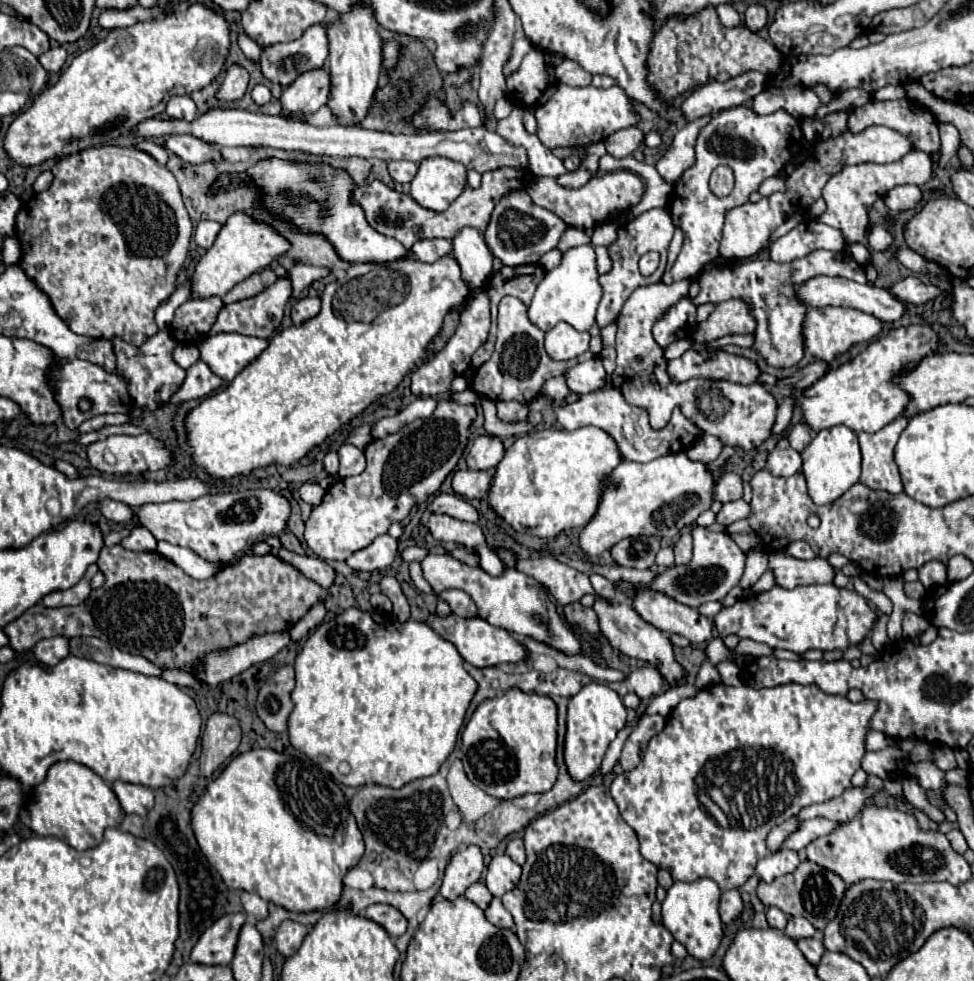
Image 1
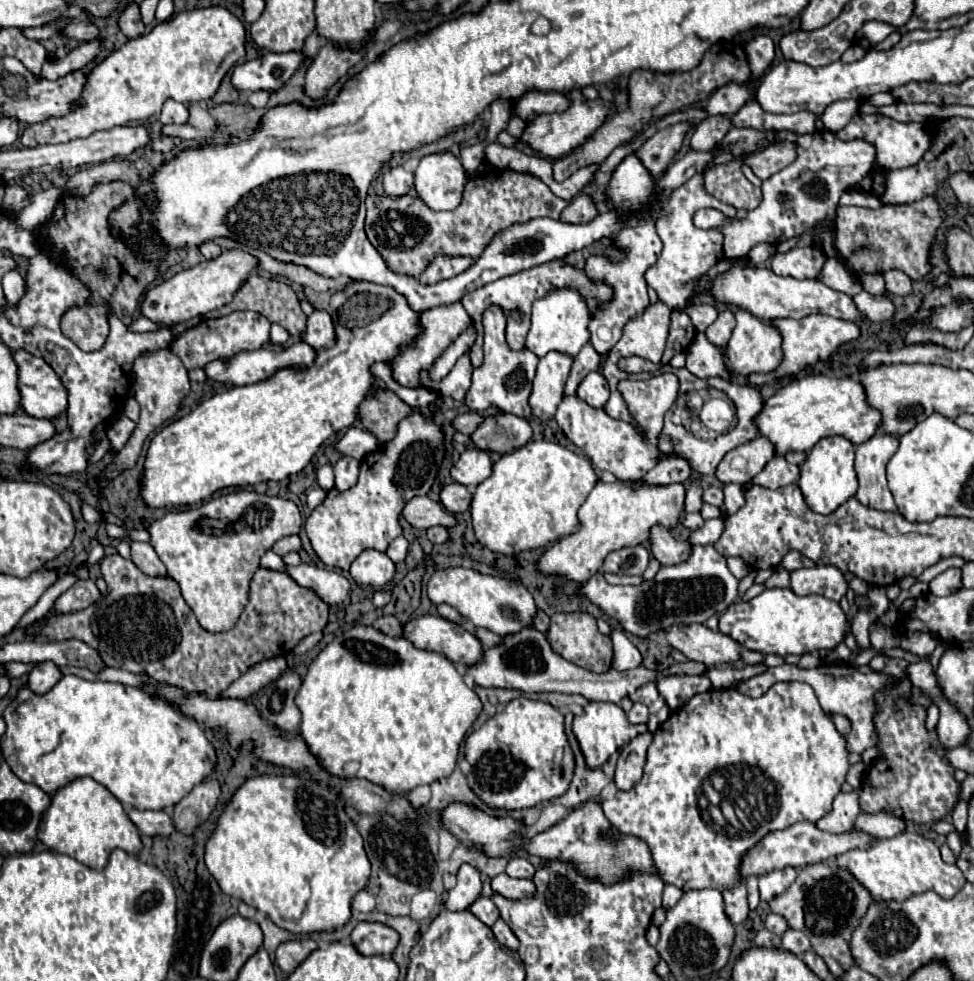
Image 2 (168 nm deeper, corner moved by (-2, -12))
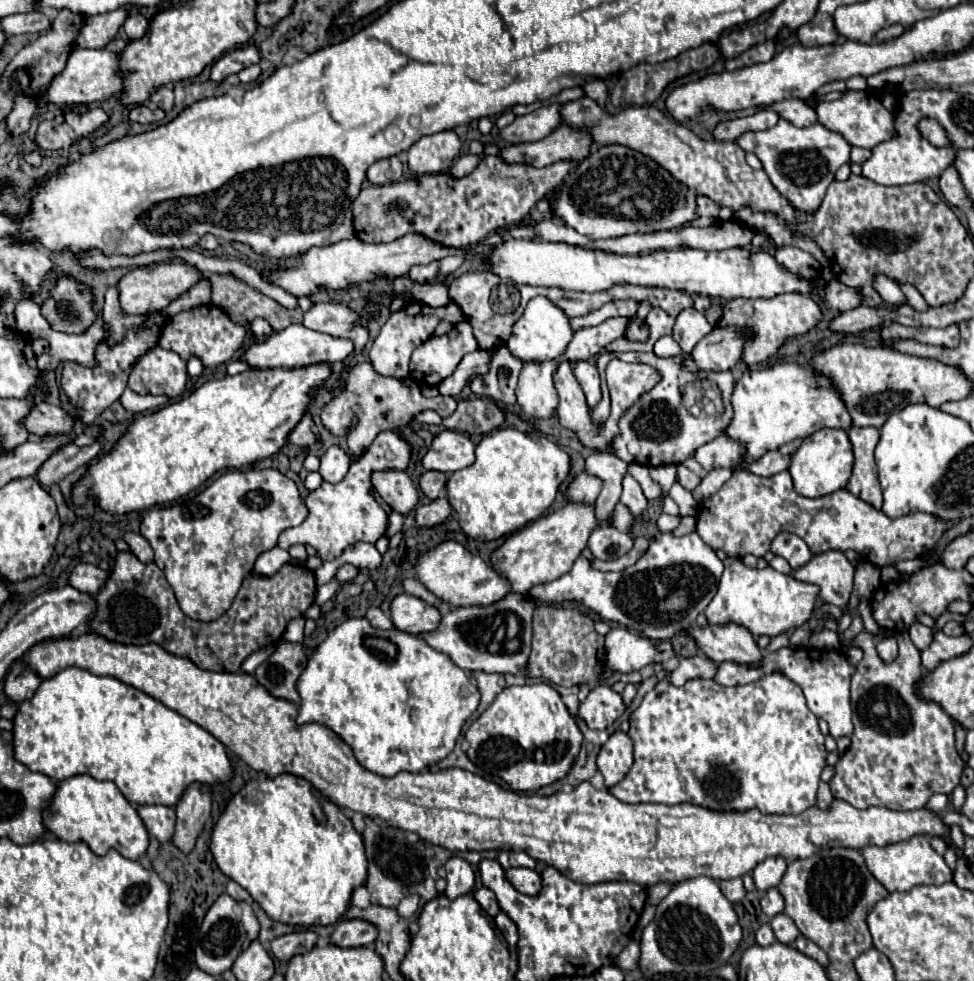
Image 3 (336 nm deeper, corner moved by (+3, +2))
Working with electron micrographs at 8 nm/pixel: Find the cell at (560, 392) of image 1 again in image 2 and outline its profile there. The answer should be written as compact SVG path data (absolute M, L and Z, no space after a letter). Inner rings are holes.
M586 344L584 350L580 350L580 354L574 358L570 378L564 386L564 396L574 396L582 378L592 370L598 370L598 366L600 366L600 354L596 354L596 350L590 344Z

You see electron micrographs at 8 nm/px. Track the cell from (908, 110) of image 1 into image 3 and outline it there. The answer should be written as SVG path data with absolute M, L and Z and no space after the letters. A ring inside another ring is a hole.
M849 90L845 92L841 98L831 100L831 102L823 102L815 108L819 122L829 128L831 132L841 134L851 146L861 146L861 148L873 148L875 144L887 140L887 136L891 136L891 128L895 128L895 116L879 102L877 96L873 96L867 90Z

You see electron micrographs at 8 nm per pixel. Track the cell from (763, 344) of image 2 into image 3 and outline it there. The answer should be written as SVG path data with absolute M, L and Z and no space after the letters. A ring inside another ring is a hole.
M715 326L707 336L703 336L695 348L683 358L683 368L689 372L705 370L705 372L719 372L719 370L731 370L739 360L741 360L741 350L743 350L743 332L747 330L735 330L735 328L719 328Z

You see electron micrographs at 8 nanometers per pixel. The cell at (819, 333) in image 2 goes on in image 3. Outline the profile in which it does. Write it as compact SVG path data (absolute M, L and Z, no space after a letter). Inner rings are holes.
M797 292L779 294L773 298L733 298L723 306L723 316L717 326L745 326L749 332L755 332L751 340L743 346L743 362L747 366L755 366L757 362L773 356L785 340L791 336L803 336L821 320L821 308L811 300L811 296L803 296Z

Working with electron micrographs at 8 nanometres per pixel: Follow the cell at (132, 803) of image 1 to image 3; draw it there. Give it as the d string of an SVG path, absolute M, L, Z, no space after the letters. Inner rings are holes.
M137 806L137 812L149 834L167 844L175 834L175 810L167 806Z

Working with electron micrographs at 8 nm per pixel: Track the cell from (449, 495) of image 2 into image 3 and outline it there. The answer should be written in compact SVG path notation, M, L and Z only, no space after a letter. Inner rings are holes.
M423 472L419 476L419 488L429 500L435 500L443 492L445 482L447 482L447 476L443 472Z

